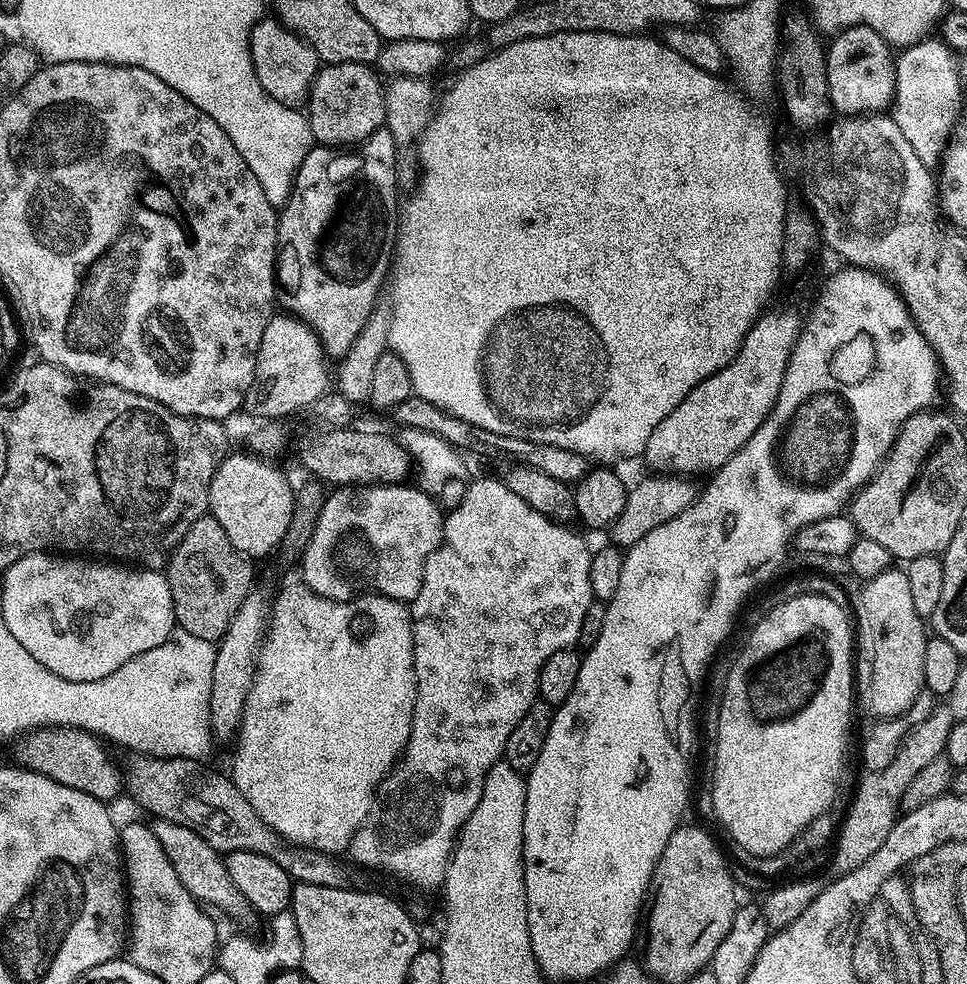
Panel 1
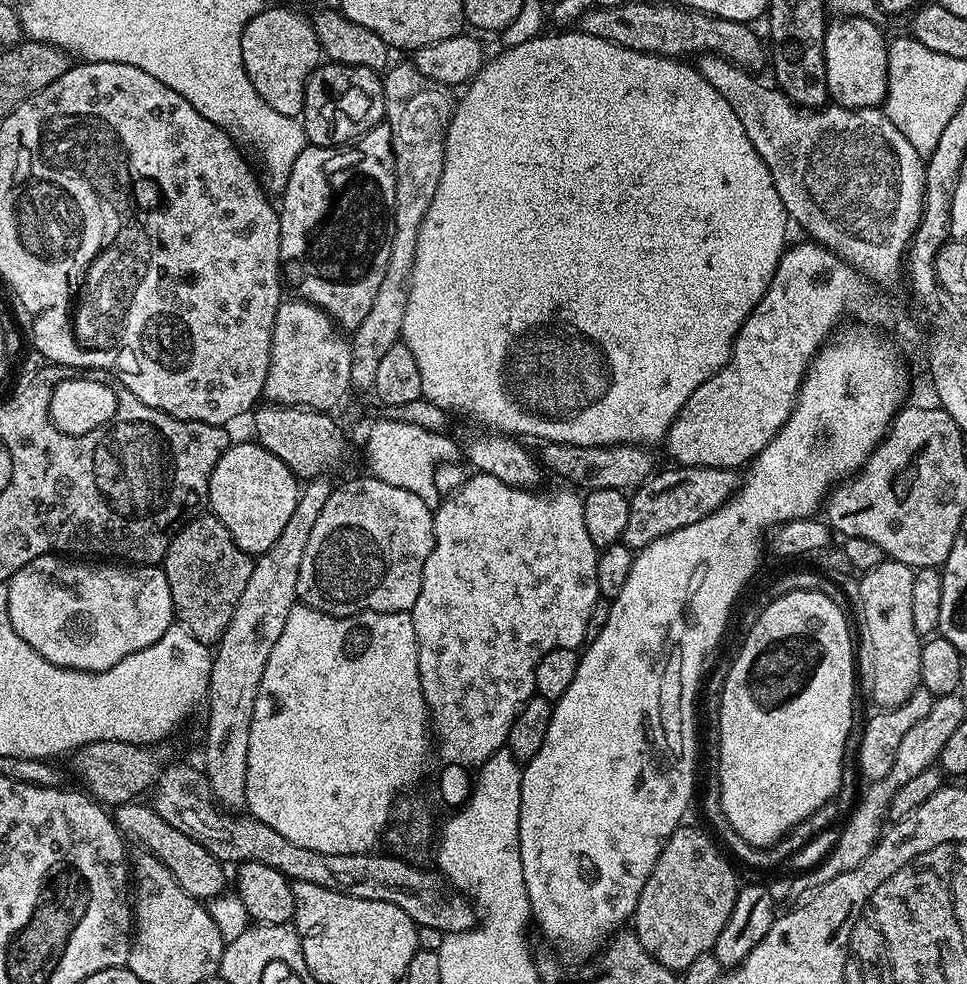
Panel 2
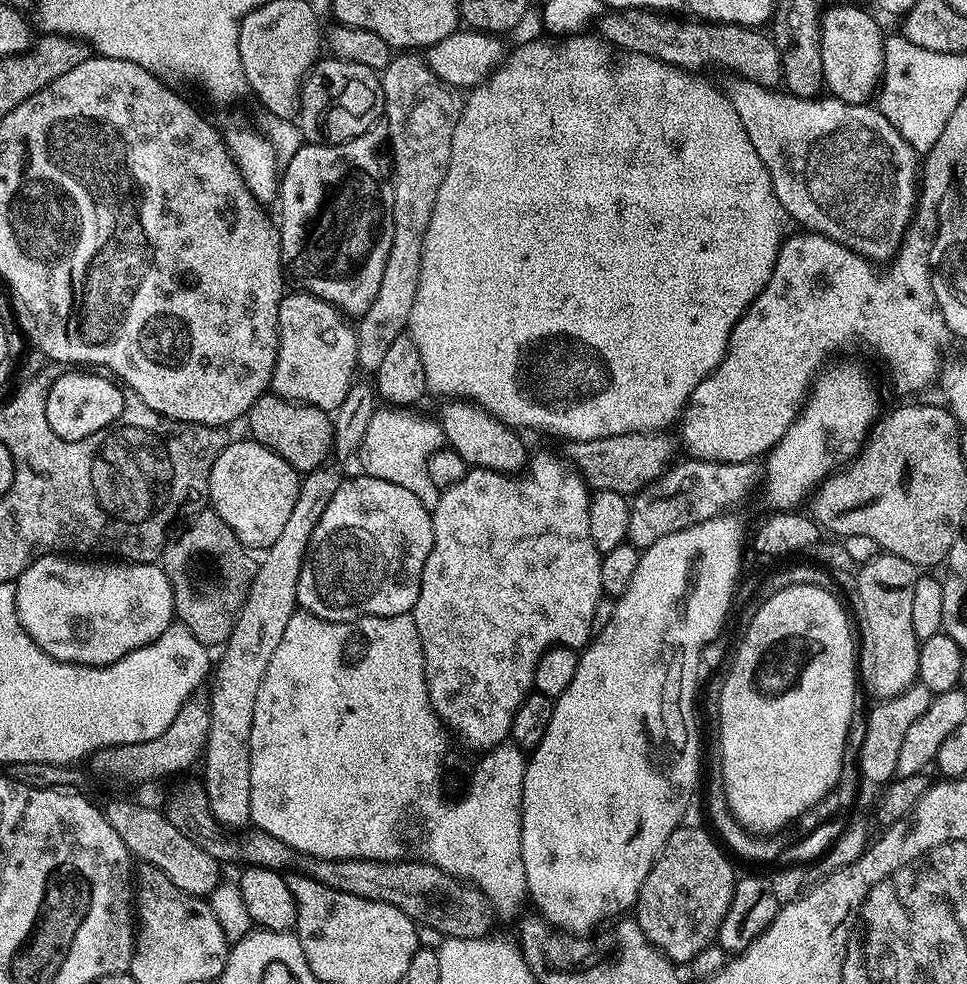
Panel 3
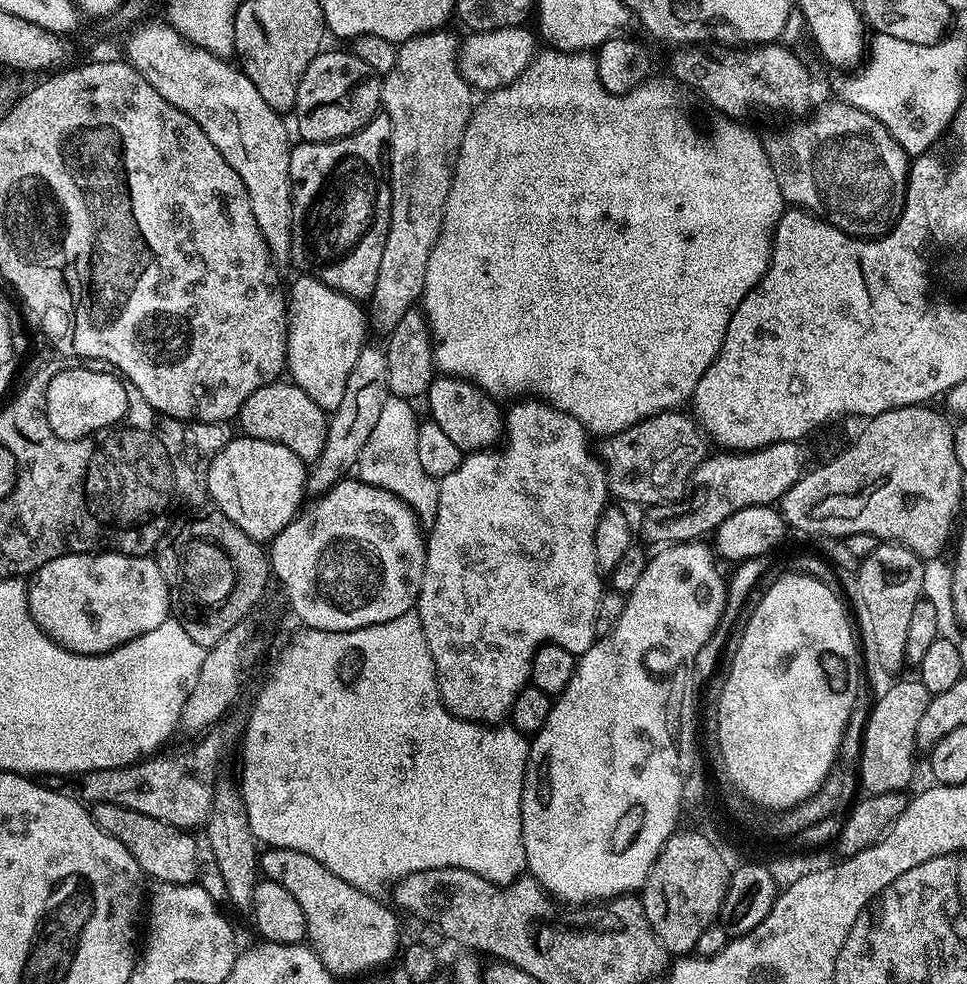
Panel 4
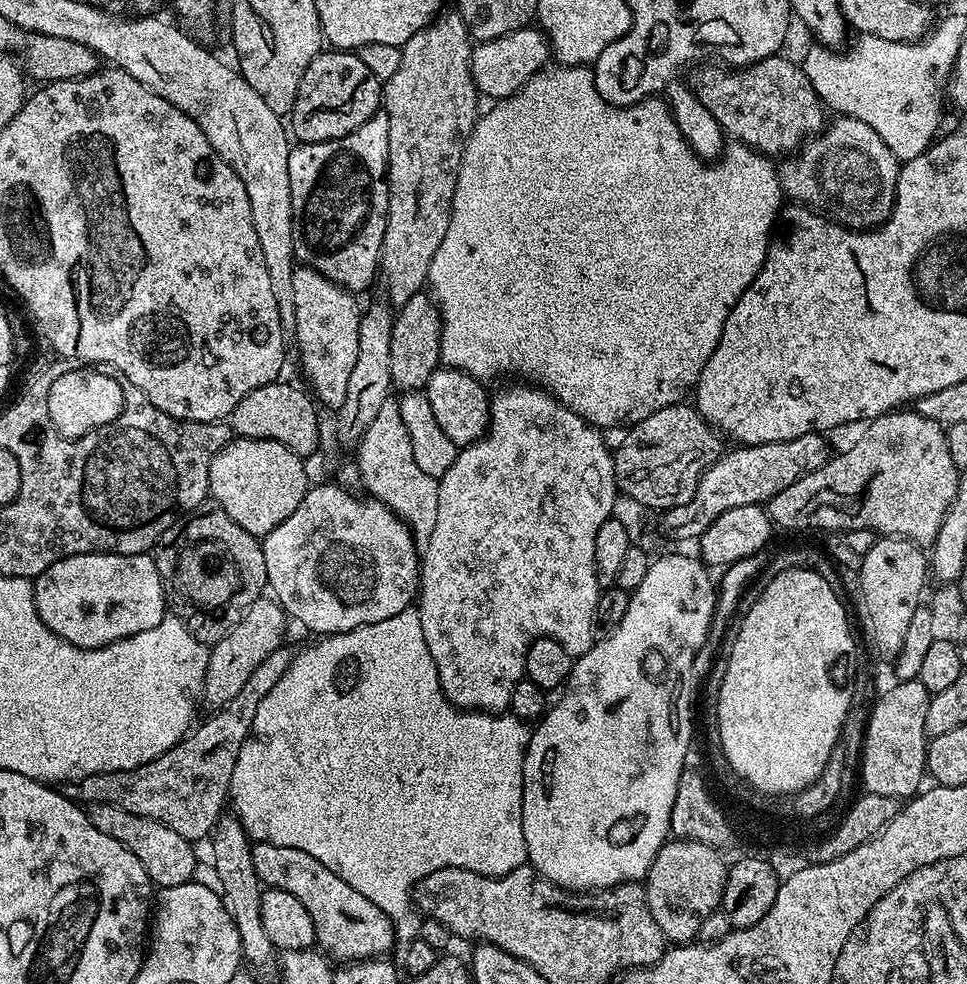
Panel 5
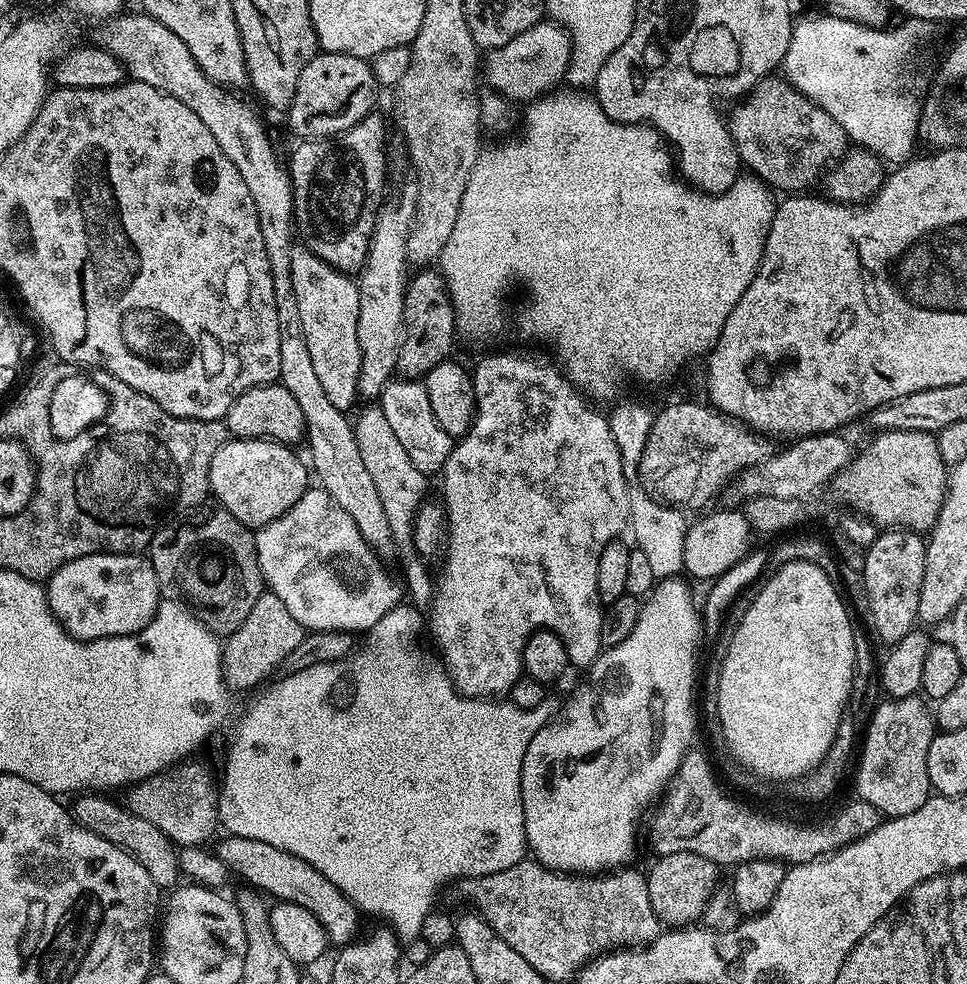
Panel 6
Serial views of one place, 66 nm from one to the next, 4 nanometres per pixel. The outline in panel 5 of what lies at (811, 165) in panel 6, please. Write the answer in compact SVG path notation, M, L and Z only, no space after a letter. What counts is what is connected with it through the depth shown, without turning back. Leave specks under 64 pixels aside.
M777 54L747 66L749 68L744 68L741 72L696 68L686 81L687 87L704 110L720 123L721 129L729 137L732 135L732 138L764 156L775 158L774 156L783 157L791 153L801 141L825 127L825 105L812 89L812 83L806 78L799 63L791 64L784 54Z

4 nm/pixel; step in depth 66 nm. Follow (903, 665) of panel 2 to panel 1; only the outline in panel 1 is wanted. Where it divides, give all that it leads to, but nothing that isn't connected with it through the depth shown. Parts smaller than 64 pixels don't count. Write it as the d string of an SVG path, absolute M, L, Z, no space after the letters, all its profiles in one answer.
M893 566L887 568L882 574L878 574L872 580L865 580L861 583L859 592L854 596L854 608L856 604L856 616L854 612L854 692L858 697L858 704L865 708L872 715L872 718L887 718L897 716L906 710L910 710L910 702L918 698L918 694L924 689L924 679L922 678L922 657L926 654L926 642L930 639L929 633L924 633L924 624L926 628L925 617L914 610L914 601L910 594L910 578L907 571L898 570L899 567Z

